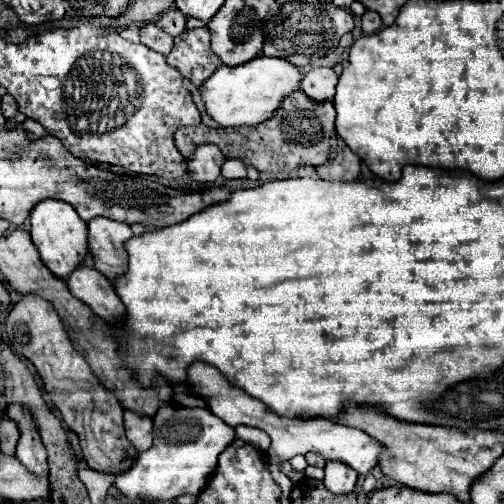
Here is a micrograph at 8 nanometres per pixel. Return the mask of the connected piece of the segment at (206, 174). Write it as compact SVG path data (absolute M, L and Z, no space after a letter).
M200 144L196 152L186 160L188 174L196 182L214 182L220 176L220 168L224 164L224 156L216 144Z

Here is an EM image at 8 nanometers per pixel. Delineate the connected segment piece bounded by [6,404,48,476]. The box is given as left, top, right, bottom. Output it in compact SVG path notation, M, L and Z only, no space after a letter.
M10 404L6 410L6 416L14 420L20 428L20 440L16 448L16 458L36 476L46 476L48 474L48 464L46 464L46 448L40 440L40 434L36 428L32 428L32 420L28 420L28 412L20 408L20 404Z

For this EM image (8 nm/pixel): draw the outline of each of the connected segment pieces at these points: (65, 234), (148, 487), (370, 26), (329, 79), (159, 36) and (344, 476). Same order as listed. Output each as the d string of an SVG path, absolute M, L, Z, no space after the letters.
M42 200L40 204L36 204L36 208L30 214L30 222L32 222L32 242L36 244L42 262L48 266L48 270L62 278L68 280L68 276L76 270L76 266L80 266L88 254L88 230L86 230L86 222L78 216L78 212L74 212L74 208L66 202L60 200Z
M172 402L162 404L152 420L152 448L140 452L134 466L116 476L114 486L130 500L172 500L182 494L200 494L216 470L218 454L234 442L234 428L224 424L208 408L184 408Z
M364 12L362 16L362 30L366 34L372 34L372 32L378 32L382 28L382 20L380 20L380 14L378 12Z
M314 68L308 74L304 74L300 88L310 100L318 104L334 98L336 84L338 84L338 76L334 74L332 68Z
M146 24L140 30L140 42L160 54L168 54L172 50L172 36L168 36L164 30L160 30L156 24Z
M328 460L326 462L326 476L324 476L324 486L332 494L350 494L356 486L358 472L350 468L348 464L340 460Z

